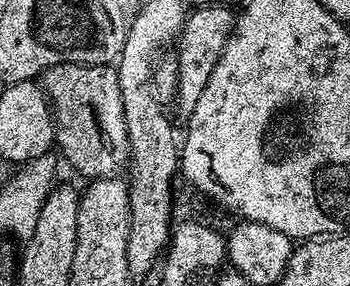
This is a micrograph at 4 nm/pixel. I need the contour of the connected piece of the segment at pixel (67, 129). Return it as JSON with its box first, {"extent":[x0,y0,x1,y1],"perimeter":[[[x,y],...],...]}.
{"extent":[42,63,130,179],"perimeter":[[[62,63],[50,67],[42,74],[42,88],[48,95],[54,114],[55,148],[59,156],[69,161],[84,179],[112,179],[120,168],[130,161],[126,115],[122,111],[122,87],[118,87],[118,75],[112,65],[79,65]]]}

